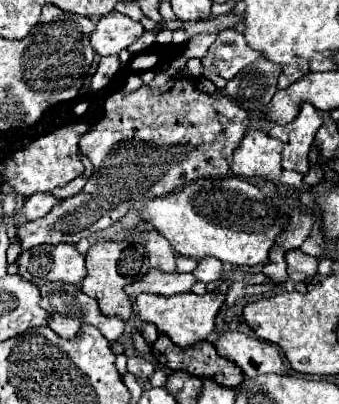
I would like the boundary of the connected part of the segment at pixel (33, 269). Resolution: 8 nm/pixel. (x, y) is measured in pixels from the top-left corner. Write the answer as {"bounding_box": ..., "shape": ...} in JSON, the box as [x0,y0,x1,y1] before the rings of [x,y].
{"bounding_box":[16,243,86,285],"shape":[[[70,243],[38,245],[22,251],[16,261],[18,275],[34,285],[62,281],[78,285],[86,277],[84,257]]]}

